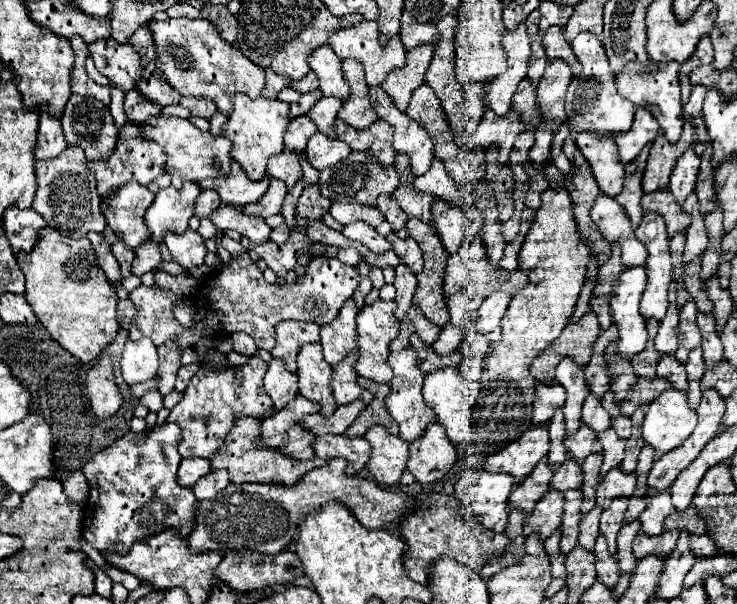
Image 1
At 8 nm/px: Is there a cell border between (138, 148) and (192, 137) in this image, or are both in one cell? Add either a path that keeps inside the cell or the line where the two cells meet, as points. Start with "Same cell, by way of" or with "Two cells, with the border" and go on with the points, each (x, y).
Two cells, with the border (140, 125), (139, 130), (141, 131), (141, 136), (144, 139), (152, 140), (153, 142), (160, 144), (160, 147), (164, 148), (167, 157), (166, 172)

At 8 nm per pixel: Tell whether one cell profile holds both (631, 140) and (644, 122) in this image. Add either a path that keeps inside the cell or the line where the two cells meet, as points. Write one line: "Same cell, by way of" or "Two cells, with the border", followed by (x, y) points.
Same cell, by way of (639, 133)

